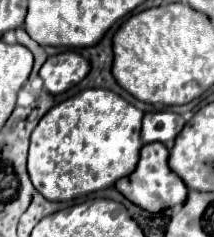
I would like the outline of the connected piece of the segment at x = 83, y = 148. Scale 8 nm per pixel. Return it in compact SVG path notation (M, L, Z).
M87 88L79 92L77 96L57 104L51 108L37 128L31 134L31 146L29 146L29 176L33 186L47 198L55 202L73 200L79 196L97 192L101 188L113 186L119 178L129 176L139 160L139 150L143 146L141 142L141 118L143 112L137 110L133 104L123 100L119 94L103 88Z

